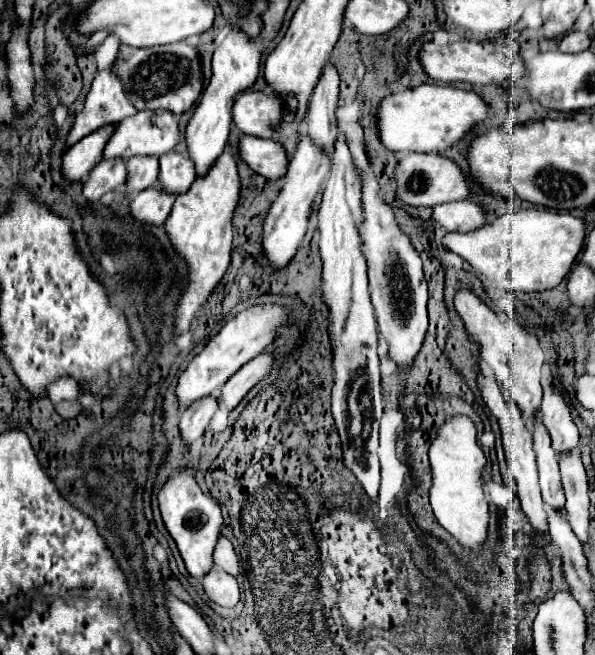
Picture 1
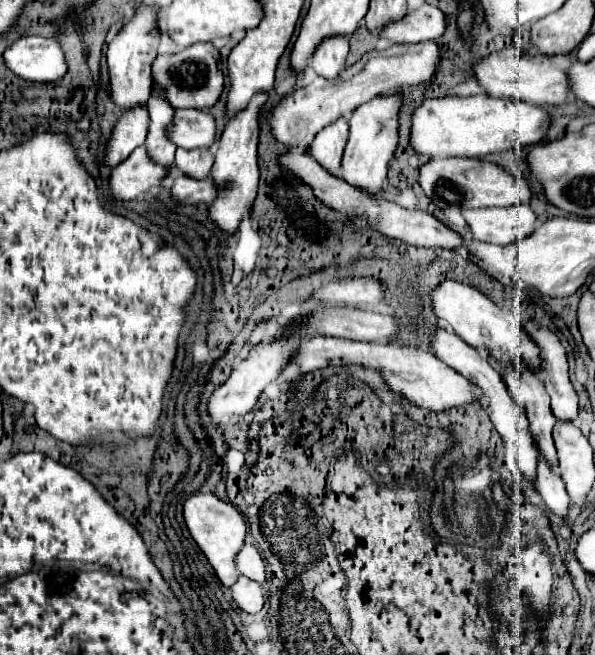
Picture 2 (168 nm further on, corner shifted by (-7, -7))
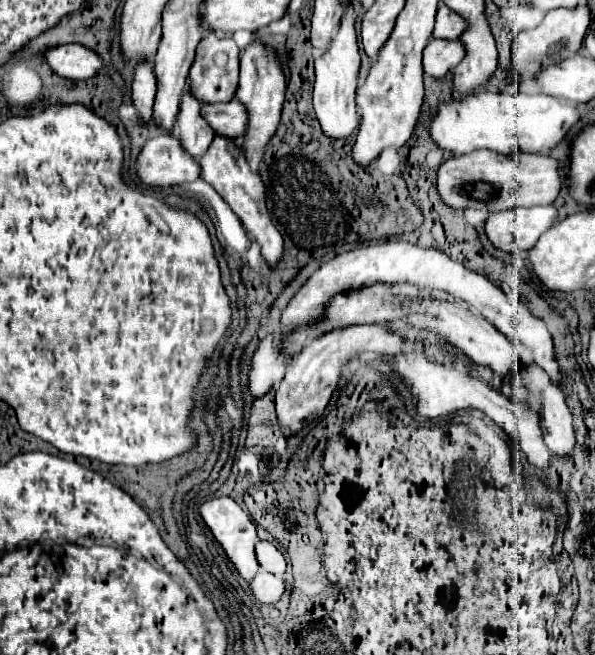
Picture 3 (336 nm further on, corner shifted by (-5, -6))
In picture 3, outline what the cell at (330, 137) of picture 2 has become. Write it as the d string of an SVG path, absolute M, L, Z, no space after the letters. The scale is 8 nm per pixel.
M355 7L347 9L349 15L343 17L337 35L333 37L329 49L315 59L315 91L313 91L313 109L321 123L321 131L329 139L345 139L357 127L357 109L355 109L355 89L359 75L359 49L355 37Z

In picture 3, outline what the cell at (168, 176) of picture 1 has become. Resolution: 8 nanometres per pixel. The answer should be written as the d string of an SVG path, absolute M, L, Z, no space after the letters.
M187 91L185 97L181 99L181 111L177 117L181 147L193 159L201 159L209 149L209 145L213 143L213 131L209 129L209 125L205 125L205 121L201 121L201 115L199 115L201 105L203 103L191 97Z

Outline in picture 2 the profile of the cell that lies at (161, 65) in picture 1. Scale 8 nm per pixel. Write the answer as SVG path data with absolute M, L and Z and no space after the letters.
M213 42L193 44L177 54L161 54L153 62L153 84L165 90L173 108L211 108L219 100L225 86L221 54Z

